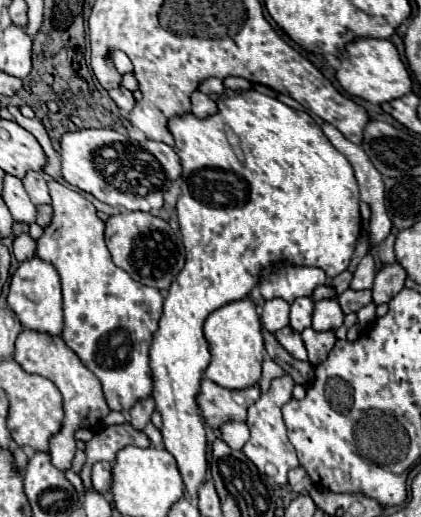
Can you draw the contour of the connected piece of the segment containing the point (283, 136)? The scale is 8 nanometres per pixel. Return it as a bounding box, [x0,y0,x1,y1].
[149,89,361,495]

